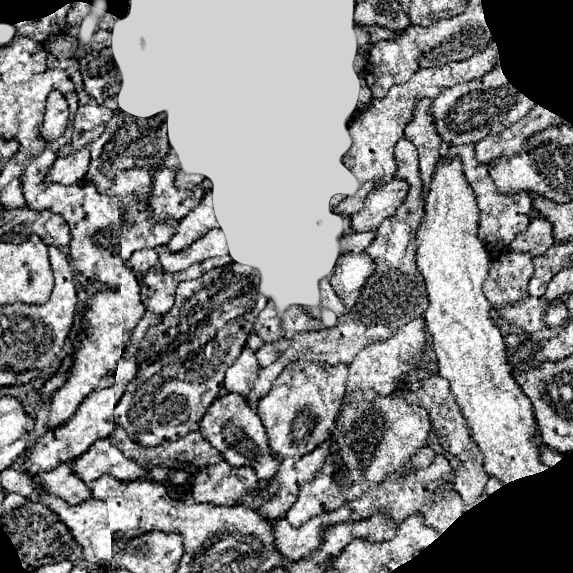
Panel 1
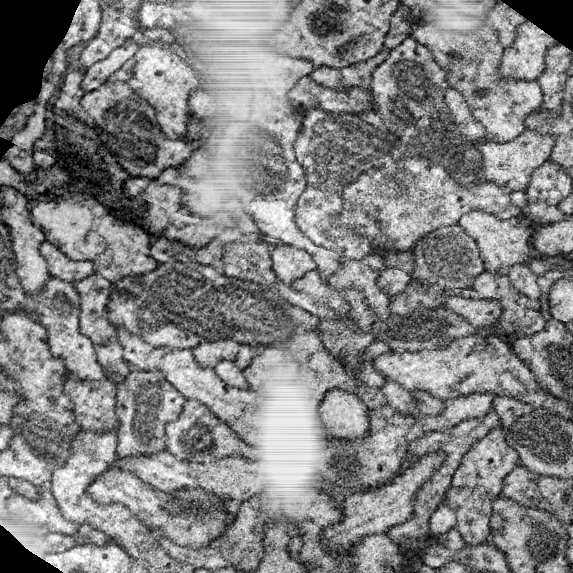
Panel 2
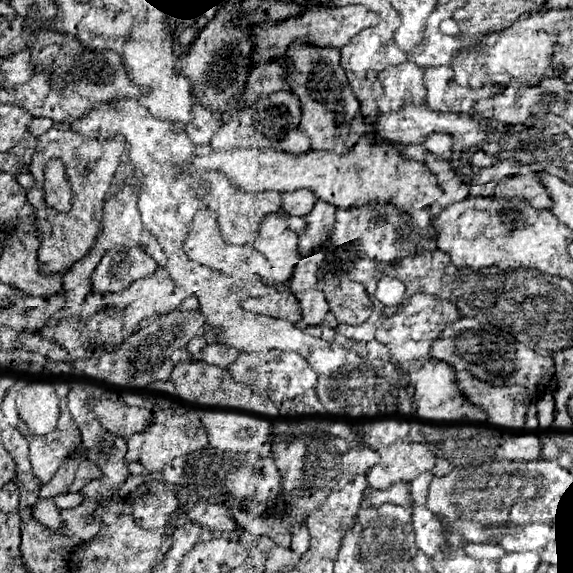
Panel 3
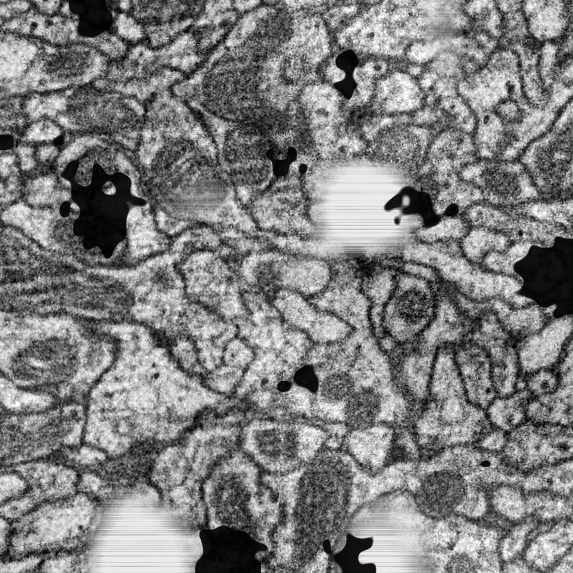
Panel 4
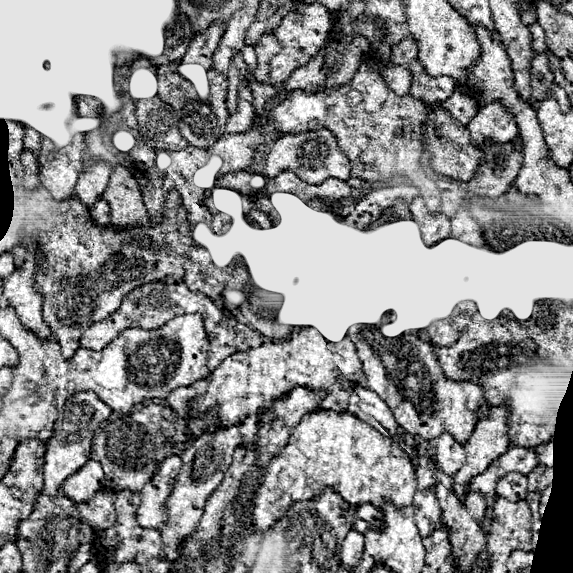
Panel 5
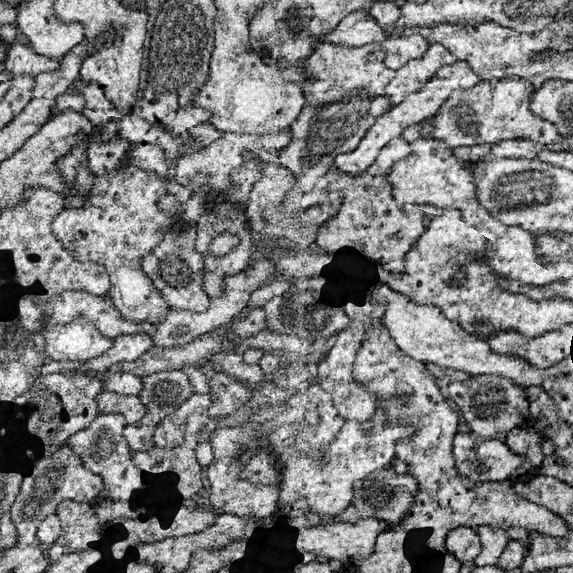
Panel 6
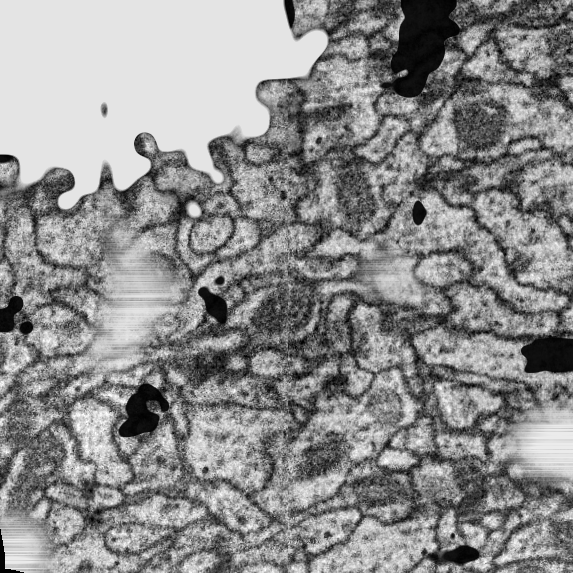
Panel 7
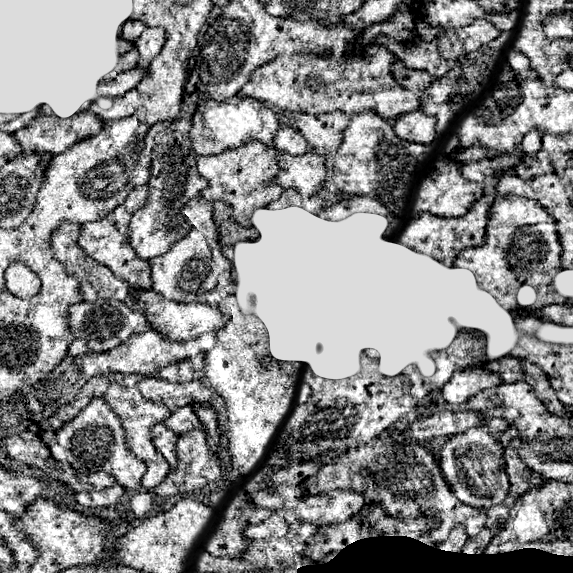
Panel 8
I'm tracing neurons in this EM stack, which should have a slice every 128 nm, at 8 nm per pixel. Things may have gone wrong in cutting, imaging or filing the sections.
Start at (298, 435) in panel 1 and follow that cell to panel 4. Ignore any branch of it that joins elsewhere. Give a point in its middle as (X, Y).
(276, 449)

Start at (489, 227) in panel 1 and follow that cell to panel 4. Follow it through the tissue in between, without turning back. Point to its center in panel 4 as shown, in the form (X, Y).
(478, 283)

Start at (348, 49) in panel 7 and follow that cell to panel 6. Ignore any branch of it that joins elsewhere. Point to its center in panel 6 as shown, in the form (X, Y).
(360, 28)

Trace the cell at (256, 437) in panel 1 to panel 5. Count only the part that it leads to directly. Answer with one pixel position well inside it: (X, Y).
(497, 355)

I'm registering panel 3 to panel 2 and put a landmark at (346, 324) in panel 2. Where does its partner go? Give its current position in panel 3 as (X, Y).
(237, 298)

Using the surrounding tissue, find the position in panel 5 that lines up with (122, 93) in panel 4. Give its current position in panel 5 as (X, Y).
(60, 408)

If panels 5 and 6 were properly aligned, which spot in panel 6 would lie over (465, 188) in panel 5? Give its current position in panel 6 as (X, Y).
(146, 106)

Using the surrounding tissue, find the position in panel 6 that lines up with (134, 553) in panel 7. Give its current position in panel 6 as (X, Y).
(148, 558)

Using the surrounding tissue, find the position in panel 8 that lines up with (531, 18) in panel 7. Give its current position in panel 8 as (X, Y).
(554, 0)

